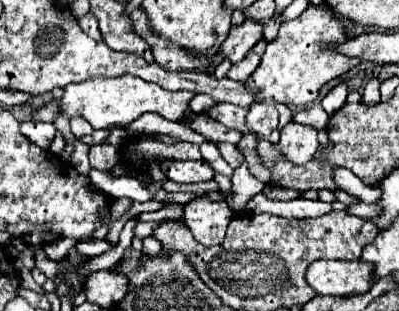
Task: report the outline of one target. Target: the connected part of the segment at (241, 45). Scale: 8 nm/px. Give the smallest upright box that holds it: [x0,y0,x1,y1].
[219,20,263,62]

